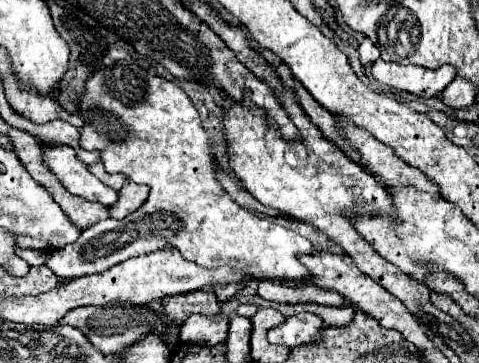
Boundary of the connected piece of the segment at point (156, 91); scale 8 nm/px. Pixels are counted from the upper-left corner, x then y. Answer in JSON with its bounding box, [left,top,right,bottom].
[45,62,313,282]

